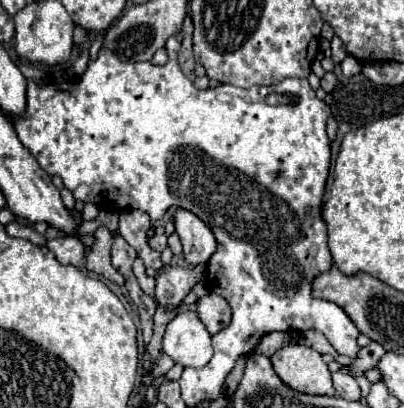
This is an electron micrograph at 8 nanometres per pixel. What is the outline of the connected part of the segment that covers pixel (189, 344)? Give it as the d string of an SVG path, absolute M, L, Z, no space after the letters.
M179 312L165 330L163 352L175 364L203 368L211 356L211 336L195 312Z

